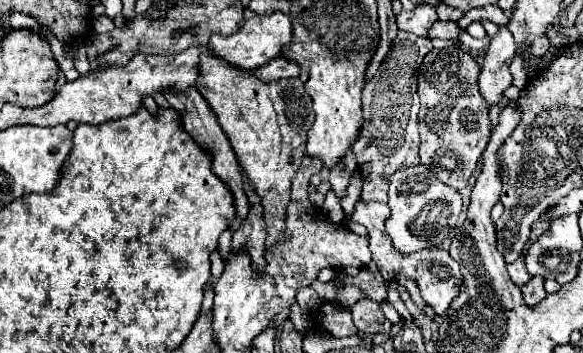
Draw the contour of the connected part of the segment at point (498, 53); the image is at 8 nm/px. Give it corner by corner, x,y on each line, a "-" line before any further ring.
500,25
498,33
490,39
486,57
484,57
484,67
480,71
480,93
486,97
490,105
498,103
502,97
504,89
512,83
512,75
508,71
510,61
516,55
516,43
512,33
508,31
506,25

